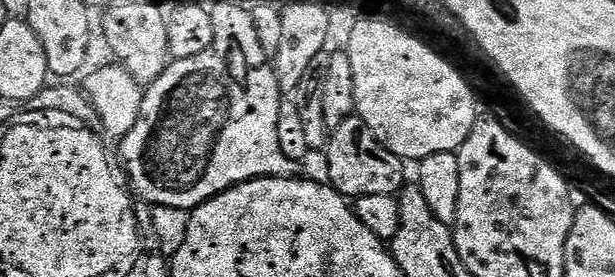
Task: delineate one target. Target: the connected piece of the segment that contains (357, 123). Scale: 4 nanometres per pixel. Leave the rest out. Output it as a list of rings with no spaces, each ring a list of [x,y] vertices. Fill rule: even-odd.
[[[351,115],[341,121],[329,138],[329,153],[329,184],[347,199],[357,199],[364,195],[398,195],[407,188],[407,162],[387,147],[385,141],[363,117]]]

